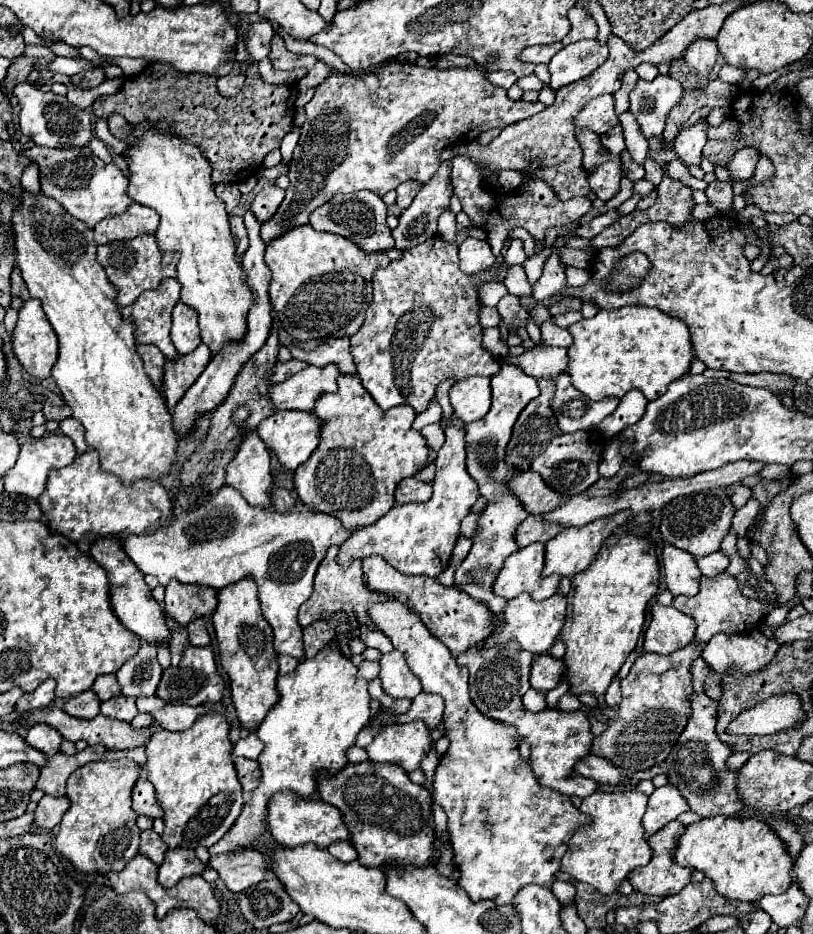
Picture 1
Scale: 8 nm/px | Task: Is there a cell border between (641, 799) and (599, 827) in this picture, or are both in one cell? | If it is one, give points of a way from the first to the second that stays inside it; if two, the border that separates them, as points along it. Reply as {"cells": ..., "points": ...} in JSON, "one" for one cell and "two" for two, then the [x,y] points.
{"cells":"one","points":[[629,810]]}

